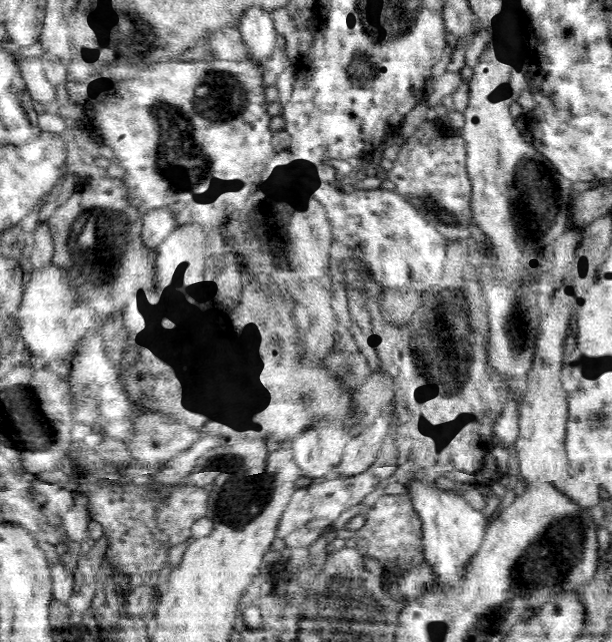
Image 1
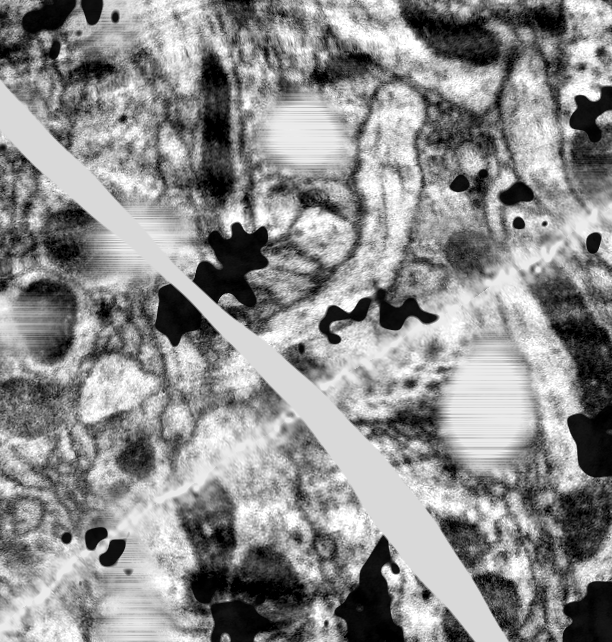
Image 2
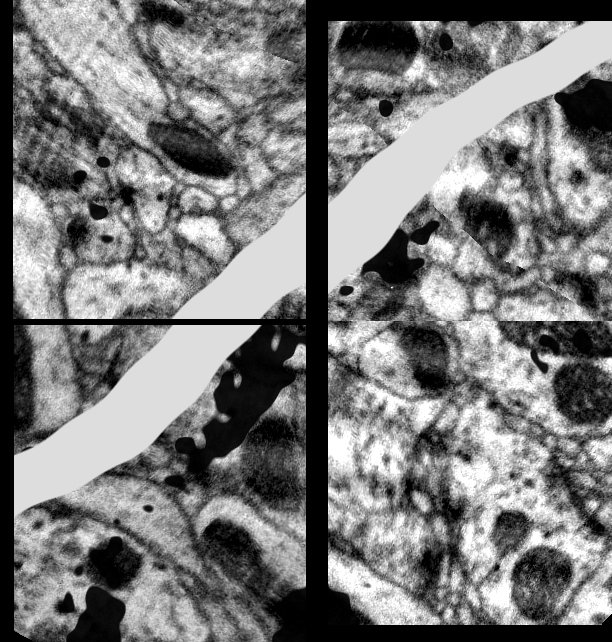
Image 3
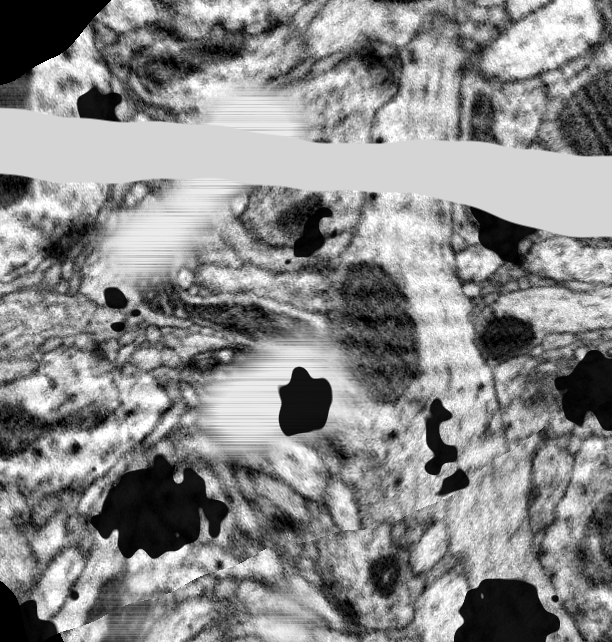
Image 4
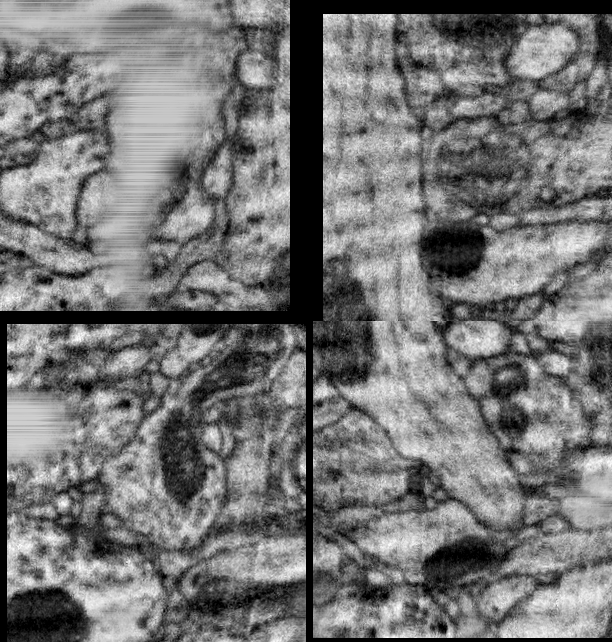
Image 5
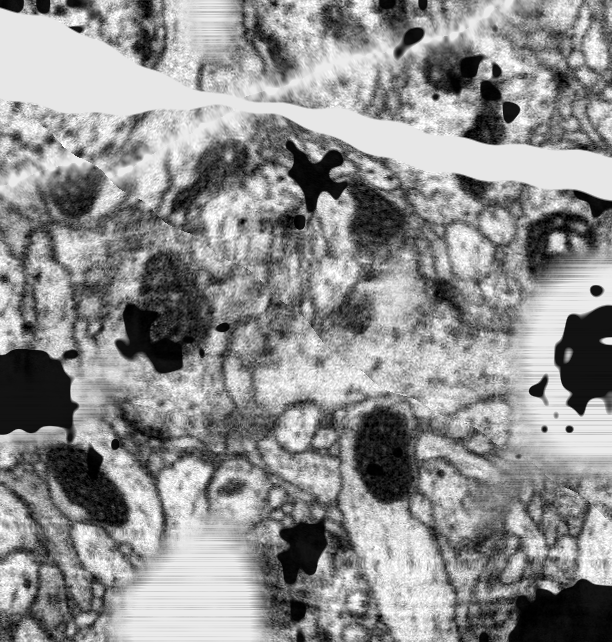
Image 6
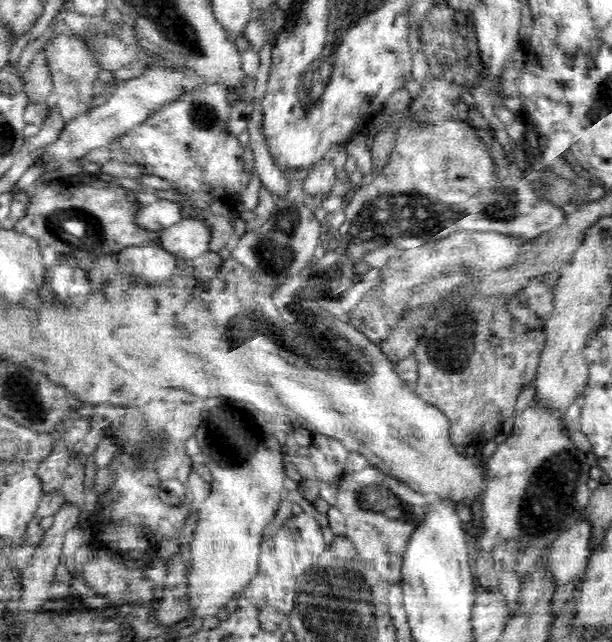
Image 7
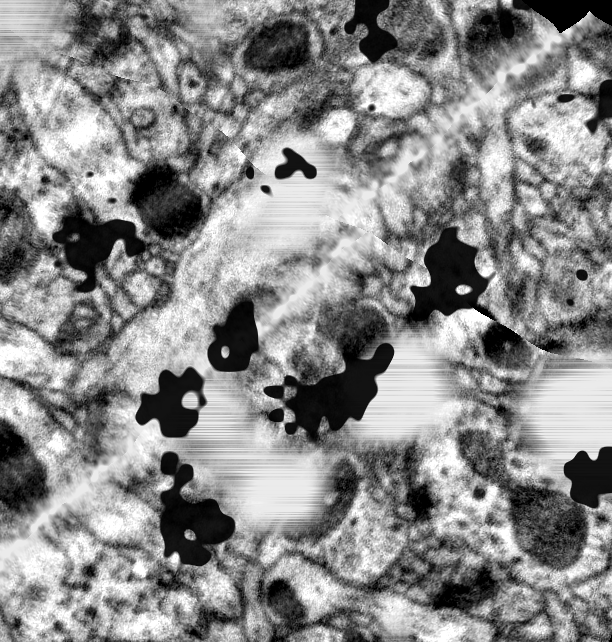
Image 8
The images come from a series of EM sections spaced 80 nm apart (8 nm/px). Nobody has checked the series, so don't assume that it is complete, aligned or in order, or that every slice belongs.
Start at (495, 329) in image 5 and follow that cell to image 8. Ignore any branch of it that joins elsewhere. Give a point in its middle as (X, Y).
(142, 288)

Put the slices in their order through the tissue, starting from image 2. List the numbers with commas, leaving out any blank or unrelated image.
2, 3, 1, 6, 8, 7, 4, 5

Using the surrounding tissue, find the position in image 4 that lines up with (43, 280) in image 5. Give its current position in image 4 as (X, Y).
(107, 455)

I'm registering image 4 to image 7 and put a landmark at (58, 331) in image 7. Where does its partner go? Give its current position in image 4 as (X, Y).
(486, 504)

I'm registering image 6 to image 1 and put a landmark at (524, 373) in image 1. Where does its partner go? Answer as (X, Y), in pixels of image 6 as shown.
(77, 327)

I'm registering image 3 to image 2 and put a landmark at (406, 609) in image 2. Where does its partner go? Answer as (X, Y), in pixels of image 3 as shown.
(546, 513)

